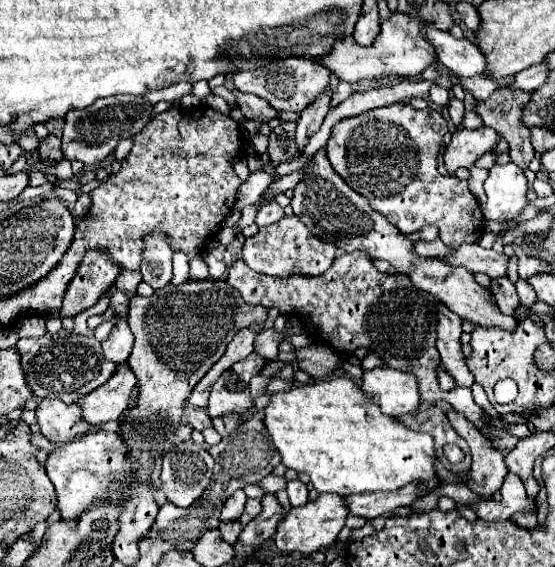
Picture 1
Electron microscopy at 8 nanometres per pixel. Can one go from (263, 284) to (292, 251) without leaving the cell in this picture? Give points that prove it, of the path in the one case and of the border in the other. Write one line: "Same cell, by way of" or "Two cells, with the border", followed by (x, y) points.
Two cells, with the border (240, 257), (248, 267), (251, 267), (258, 273), (286, 278), (293, 276), (319, 277), (326, 269), (332, 266), (334, 259), (338, 255)

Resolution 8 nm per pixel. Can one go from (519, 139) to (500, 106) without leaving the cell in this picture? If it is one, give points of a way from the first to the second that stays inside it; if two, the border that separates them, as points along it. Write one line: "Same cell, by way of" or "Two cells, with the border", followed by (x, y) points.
Same cell, by way of (507, 129)

